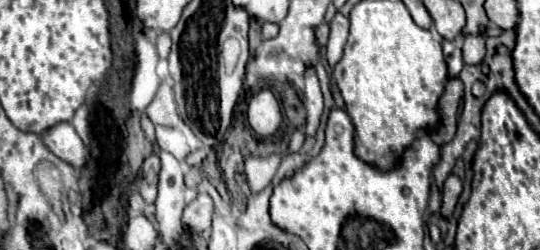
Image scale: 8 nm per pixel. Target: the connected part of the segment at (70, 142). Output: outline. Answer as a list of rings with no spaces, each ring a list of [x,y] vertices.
[[[57,123],[55,127],[49,127],[47,131],[43,131],[41,139],[53,155],[61,157],[63,161],[67,161],[75,167],[83,167],[83,163],[87,159],[85,147],[71,123]]]

